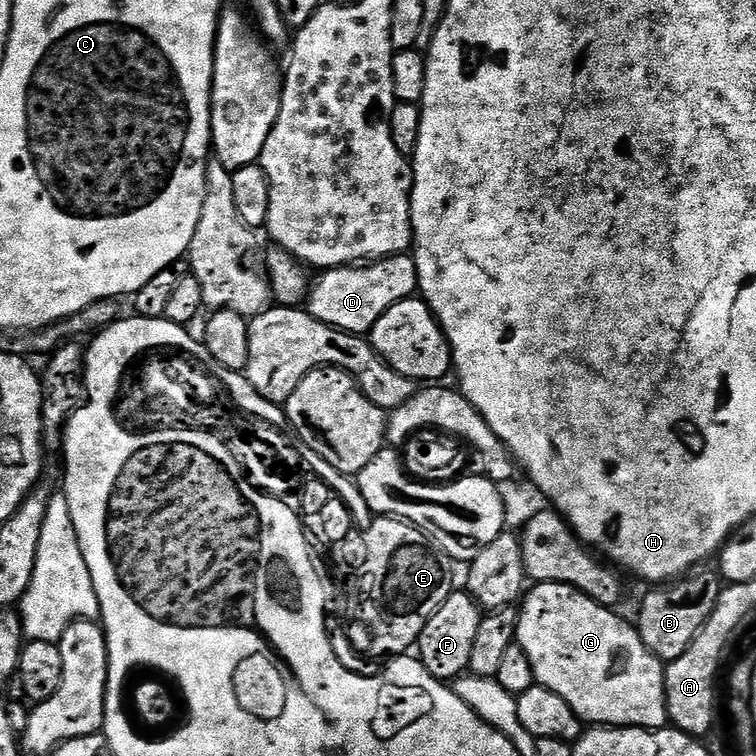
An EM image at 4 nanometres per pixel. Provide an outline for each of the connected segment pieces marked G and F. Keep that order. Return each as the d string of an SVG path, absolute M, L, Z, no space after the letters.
M550 582L542 584L533 583L527 589L526 595L523 597L522 603L518 608L520 617L518 618L518 630L516 631L516 643L522 646L522 650L526 650L527 656L530 658L530 666L534 666L534 674L536 675L536 683L539 687L548 688L554 694L561 696L570 707L574 710L574 714L578 714L581 721L587 722L592 726L615 726L617 728L663 728L669 723L668 707L666 706L666 694L664 693L664 669L665 665L657 658L653 652L646 650L646 646L642 642L639 632L631 623L628 624L617 613L610 608L603 608L598 602L594 602L586 594L582 594L577 588L571 588L565 584L558 582Z
M453 590L438 606L435 614L426 622L418 641L418 659L430 670L435 680L455 681L468 672L470 653L474 647L474 637L478 634L478 626L482 609L466 590Z

